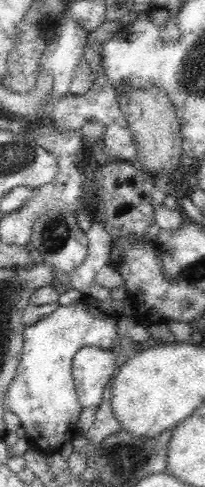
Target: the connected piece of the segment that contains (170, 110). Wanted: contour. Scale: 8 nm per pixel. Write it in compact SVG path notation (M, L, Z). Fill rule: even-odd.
M149 86L145 90L125 89L129 100L126 107L121 112L127 117L129 132L135 137L137 145L137 163L140 168L153 175L157 170L174 171L179 162L179 156L182 152L182 136L180 131L180 121L175 112L175 105L169 99L164 90L155 86Z

